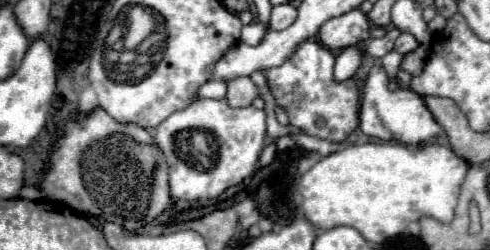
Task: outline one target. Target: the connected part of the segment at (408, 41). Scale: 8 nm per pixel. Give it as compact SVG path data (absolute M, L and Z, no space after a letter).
M401 32L399 38L395 40L395 50L397 50L399 54L409 54L409 52L413 52L417 46L419 46L419 42L417 42L411 34L407 34L407 32Z

